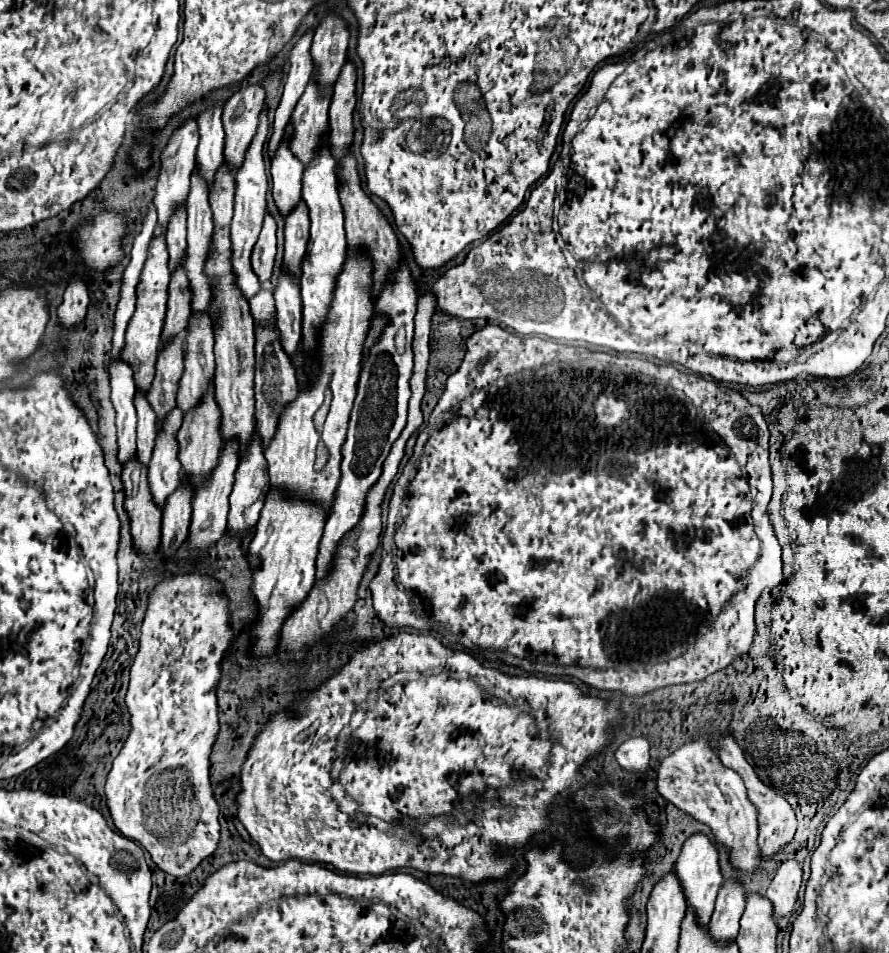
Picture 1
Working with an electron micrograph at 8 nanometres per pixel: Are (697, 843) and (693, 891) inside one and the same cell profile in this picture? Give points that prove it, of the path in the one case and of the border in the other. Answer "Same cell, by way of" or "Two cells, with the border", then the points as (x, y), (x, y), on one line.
Same cell, by way of (694, 867)

